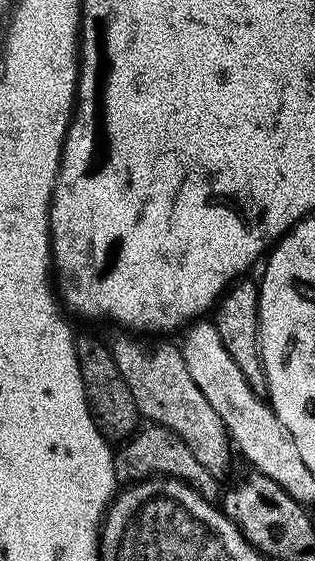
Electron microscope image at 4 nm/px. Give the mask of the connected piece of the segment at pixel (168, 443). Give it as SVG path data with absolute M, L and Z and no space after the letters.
M144 424L135 430L129 438L130 444L135 444L136 453L114 454L115 480L119 483L137 482L152 475L160 477L174 477L176 481L183 481L190 489L197 490L203 497L215 499L220 496L221 485L218 485L216 474L211 473L201 463L197 463L197 455L189 451L185 439L181 439L173 431L160 425Z

